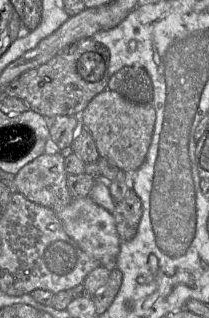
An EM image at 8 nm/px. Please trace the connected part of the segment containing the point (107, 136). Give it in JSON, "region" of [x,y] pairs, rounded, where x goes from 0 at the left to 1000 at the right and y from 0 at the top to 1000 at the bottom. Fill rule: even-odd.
{"region":[[[507,280],[431,318],[378,368],[388,396],[435,418],[478,494],[617,544],[689,513],[746,381],[746,349],[722,327],[627,324],[569,292]]]}

